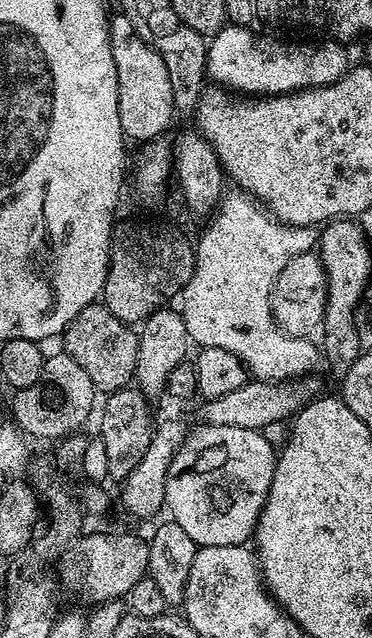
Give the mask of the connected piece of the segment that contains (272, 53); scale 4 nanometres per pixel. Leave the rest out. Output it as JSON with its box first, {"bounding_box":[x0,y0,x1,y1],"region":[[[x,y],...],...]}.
{"bounding_box":[207,25,349,96],"region":[[[224,25],[207,47],[207,72],[210,81],[243,96],[289,94],[309,86],[328,86],[349,69],[347,54],[335,40],[327,42],[278,42],[262,38],[246,26]]]}

